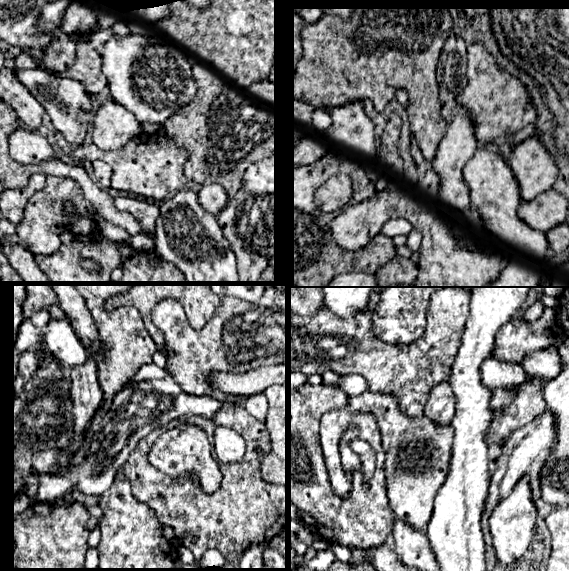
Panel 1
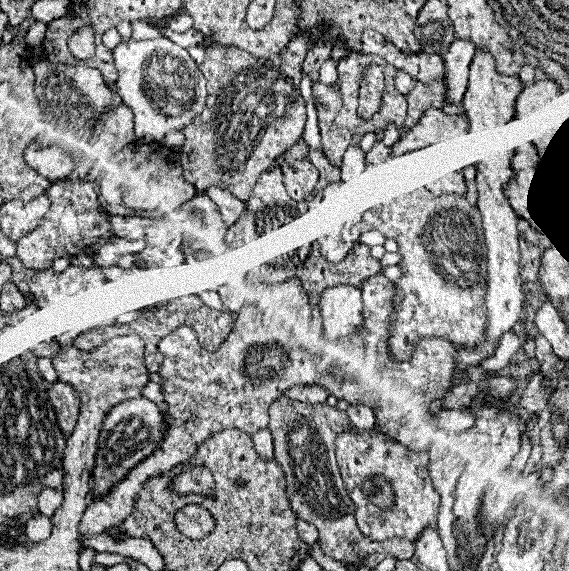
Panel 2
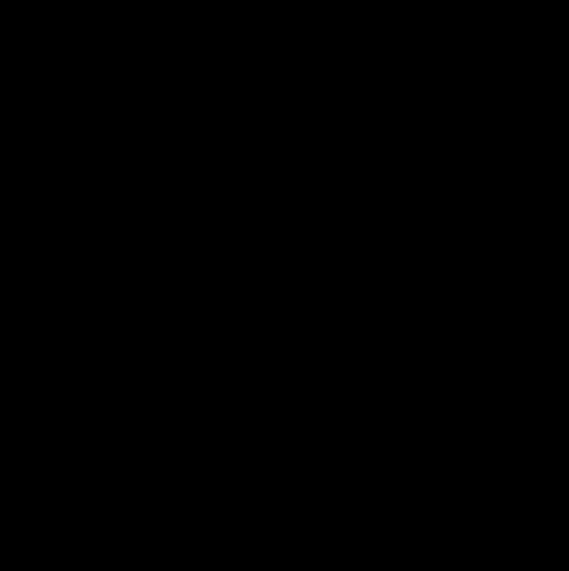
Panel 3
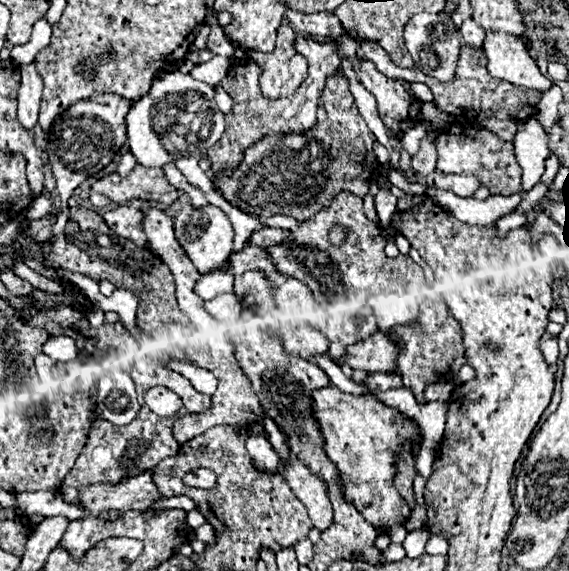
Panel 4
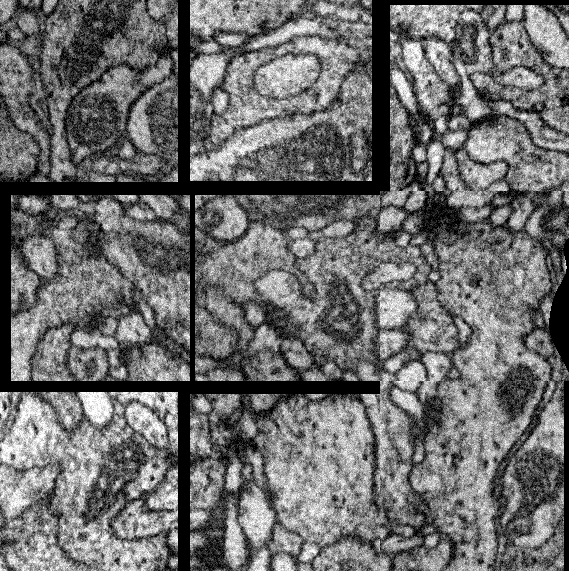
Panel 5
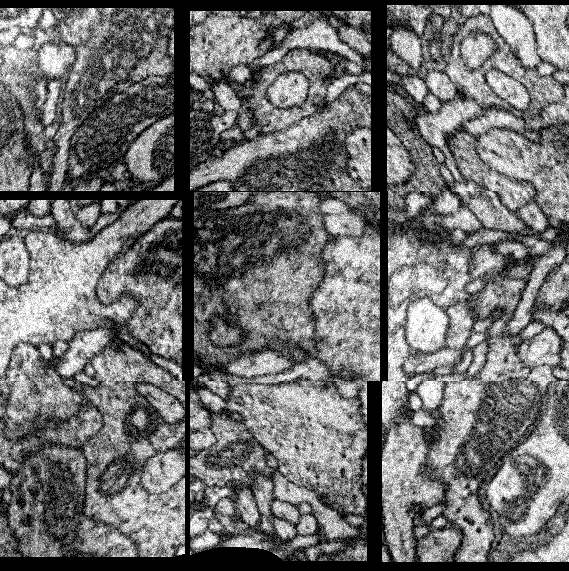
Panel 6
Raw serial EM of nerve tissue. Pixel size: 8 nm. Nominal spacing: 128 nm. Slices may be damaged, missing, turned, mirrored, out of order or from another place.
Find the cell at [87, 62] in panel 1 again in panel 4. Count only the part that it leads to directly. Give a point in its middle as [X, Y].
[103, 15]

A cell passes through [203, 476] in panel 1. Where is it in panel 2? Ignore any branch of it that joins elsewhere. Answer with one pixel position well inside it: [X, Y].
[197, 480]

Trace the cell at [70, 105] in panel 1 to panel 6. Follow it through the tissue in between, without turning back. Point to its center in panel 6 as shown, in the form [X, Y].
[106, 137]

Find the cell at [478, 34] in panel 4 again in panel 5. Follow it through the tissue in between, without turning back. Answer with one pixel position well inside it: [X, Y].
[515, 12]

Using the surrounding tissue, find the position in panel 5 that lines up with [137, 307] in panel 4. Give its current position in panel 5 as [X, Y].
[158, 307]

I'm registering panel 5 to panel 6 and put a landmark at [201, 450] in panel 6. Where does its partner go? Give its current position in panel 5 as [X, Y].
[203, 489]

